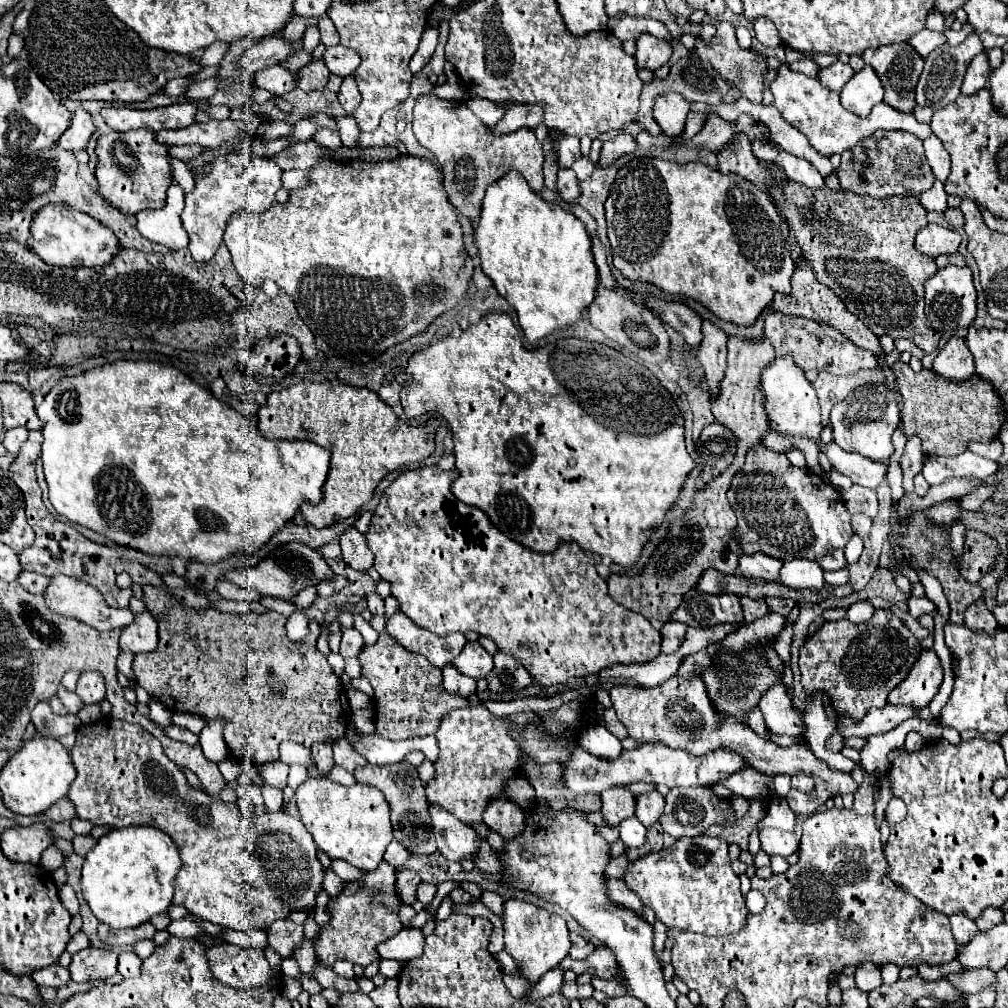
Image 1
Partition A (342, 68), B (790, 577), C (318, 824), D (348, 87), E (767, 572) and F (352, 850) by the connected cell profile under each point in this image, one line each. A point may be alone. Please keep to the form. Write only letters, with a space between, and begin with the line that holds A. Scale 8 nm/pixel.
A
B
C F
D
E

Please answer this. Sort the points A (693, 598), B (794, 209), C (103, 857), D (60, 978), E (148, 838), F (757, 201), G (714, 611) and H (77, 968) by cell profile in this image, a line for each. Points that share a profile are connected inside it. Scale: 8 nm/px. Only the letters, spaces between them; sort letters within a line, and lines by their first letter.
A G
B
C E
D
F
H

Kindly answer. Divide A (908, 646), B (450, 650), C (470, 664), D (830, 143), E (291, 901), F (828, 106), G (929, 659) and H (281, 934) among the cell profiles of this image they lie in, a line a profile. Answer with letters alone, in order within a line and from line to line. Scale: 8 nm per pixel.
A
B
C
D F
E
G
H

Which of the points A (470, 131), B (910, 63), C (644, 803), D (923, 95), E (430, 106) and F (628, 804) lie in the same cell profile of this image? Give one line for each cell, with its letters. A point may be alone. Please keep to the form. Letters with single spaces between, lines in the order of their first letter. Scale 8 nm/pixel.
A E
B
C
D
F

